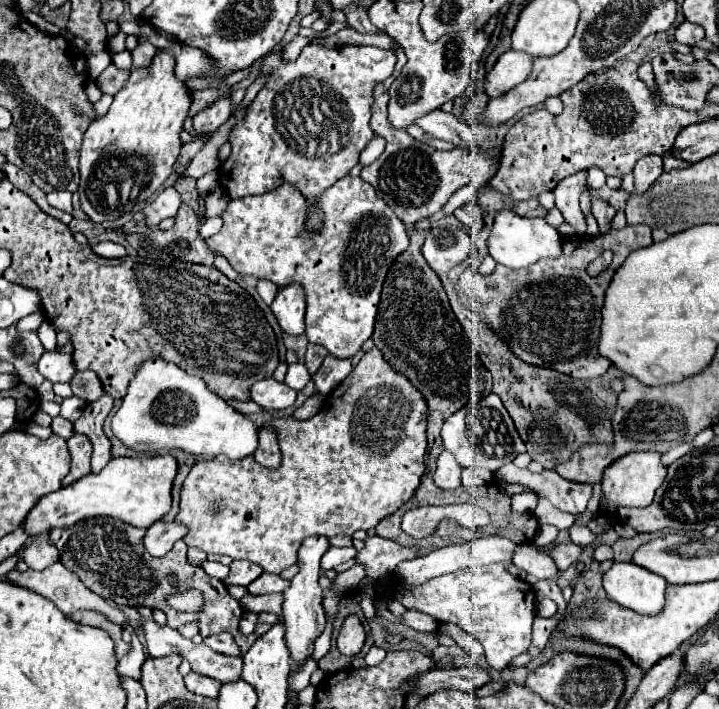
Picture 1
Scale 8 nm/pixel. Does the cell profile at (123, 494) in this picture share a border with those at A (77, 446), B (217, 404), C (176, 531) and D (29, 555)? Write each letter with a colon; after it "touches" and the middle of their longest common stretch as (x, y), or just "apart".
A: touches (76, 479)
B: touches (153, 455)
C: touches (152, 525)
D: touches (38, 535)

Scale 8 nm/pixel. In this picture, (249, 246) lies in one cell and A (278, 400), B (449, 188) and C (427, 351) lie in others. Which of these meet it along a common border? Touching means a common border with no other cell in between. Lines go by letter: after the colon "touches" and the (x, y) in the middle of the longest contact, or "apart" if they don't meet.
A: apart
B: touches (385, 202)
C: touches (383, 282)

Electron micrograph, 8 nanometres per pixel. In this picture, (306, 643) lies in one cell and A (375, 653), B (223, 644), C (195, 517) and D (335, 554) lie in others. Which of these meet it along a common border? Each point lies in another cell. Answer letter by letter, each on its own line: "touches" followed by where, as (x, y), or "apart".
A: apart
B: apart
C: touches (304, 539)
D: touches (322, 559)

